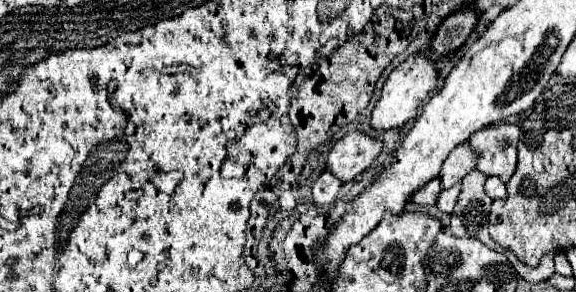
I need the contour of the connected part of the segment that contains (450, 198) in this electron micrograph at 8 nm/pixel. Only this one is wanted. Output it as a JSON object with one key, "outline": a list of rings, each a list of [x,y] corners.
{"outline":[[[456,183],[454,187],[450,189],[444,189],[440,195],[438,195],[438,201],[436,201],[436,207],[444,213],[452,213],[454,205],[456,205],[456,199],[460,195],[460,189],[462,189],[462,183]]]}

